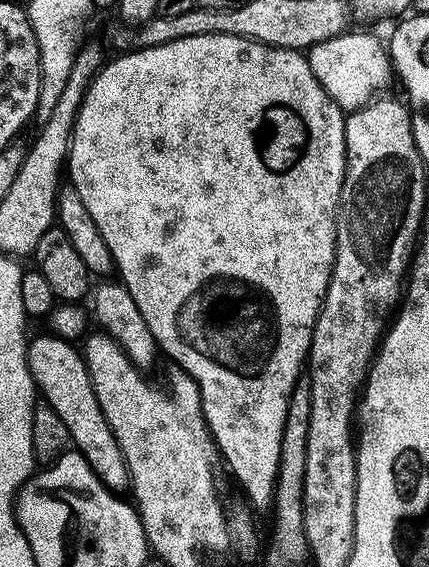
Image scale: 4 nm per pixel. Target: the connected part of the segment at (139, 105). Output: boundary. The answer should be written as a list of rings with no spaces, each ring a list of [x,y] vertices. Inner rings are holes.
[[[191,36],[190,38],[178,38],[174,42],[166,42],[162,46],[153,48],[136,48],[117,60],[112,60],[103,65],[96,76],[90,81],[77,112],[76,121],[73,124],[72,141],[68,148],[66,161],[66,176],[70,179],[70,186],[82,198],[86,211],[90,218],[98,222],[98,230],[102,230],[102,238],[106,238],[106,246],[110,246],[110,254],[116,259],[119,279],[130,290],[130,298],[138,302],[138,310],[142,310],[142,318],[146,318],[146,326],[150,326],[150,334],[154,334],[159,351],[164,352],[173,360],[175,367],[181,372],[187,372],[190,378],[200,388],[200,401],[204,411],[204,420],[208,424],[208,430],[212,433],[212,439],[216,441],[217,453],[228,463],[234,479],[240,483],[242,491],[248,495],[247,503],[253,509],[273,507],[275,494],[276,475],[278,474],[278,458],[280,457],[280,443],[282,442],[282,426],[286,422],[286,410],[288,399],[296,385],[296,379],[302,375],[300,368],[304,359],[308,356],[308,347],[314,344],[312,331],[316,328],[316,318],[320,314],[320,307],[324,305],[324,295],[328,289],[328,283],[332,277],[332,263],[336,261],[336,207],[340,204],[340,187],[344,184],[344,167],[348,164],[346,158],[346,134],[344,133],[345,109],[339,108],[326,94],[326,90],[314,78],[314,70],[310,70],[310,62],[303,51],[294,48],[272,48],[268,44],[260,44],[257,40],[247,40],[241,36]]]

